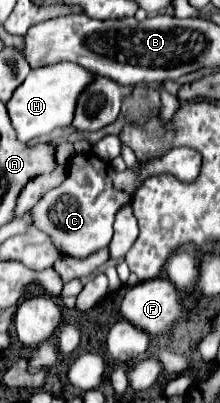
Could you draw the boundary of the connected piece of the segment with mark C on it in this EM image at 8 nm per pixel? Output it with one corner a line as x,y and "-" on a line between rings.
169,148
163,156
137,162
137,168
127,168
125,172
117,172
115,168
111,168
111,164
103,162
95,154
75,154
69,164
69,174
65,182
49,190
31,210
31,216
35,226
49,234
63,254
73,258
85,258
101,248
107,248
113,236
115,214
123,206
131,204
135,192
149,176
171,172
183,182
193,182
193,178
197,178
199,168
201,156
191,148

